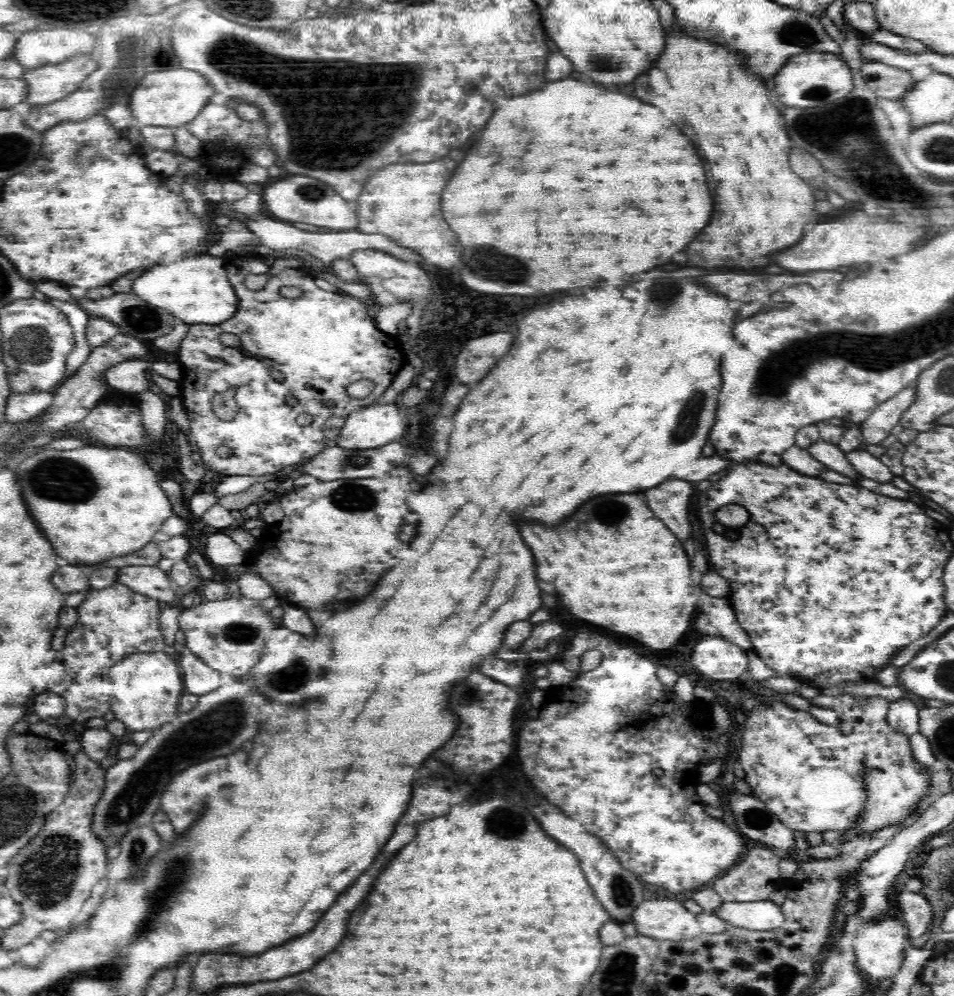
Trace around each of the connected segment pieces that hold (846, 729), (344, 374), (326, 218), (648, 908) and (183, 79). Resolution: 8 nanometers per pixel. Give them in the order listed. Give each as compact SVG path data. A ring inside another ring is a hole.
M858 696L851 702L852 707L844 712L838 711L837 716L841 721L840 730L844 734L850 735L850 743L854 743L854 746L858 751L862 752L862 761L865 766L866 781L866 806L864 806L864 814L862 818L858 818L856 826L852 830L842 830L844 841L855 837L856 835L863 835L864 833L873 833L880 830L882 827L888 825L901 825L904 819L919 805L921 798L927 793L929 786L931 785L930 779L932 773L929 773L924 766L920 766L912 757L912 750L910 749L909 736L900 734L897 730L892 730L889 724L886 722L886 715L890 706L890 701L882 697L860 697Z
M255 254L252 257L245 257L244 261L249 263L235 259L226 266L227 277L238 297L238 311L220 326L203 324L189 326L187 335L179 345L178 361L182 365L183 375L176 384L179 386L178 396L183 399L189 420L189 437L198 446L198 454L202 457L201 464L209 470L225 475L264 476L274 474L286 466L298 464L304 458L320 454L326 448L326 437L323 436L322 429L326 420L332 416L339 416L343 420L357 408L376 402L392 384L398 370L402 370L408 364L408 360L400 358L400 350L386 336L382 346L382 332L374 326L374 320L368 315L360 299L350 298L346 294L336 294L339 291L326 292L316 286L312 274L302 274L298 268L285 268L280 274L271 276L262 290L251 291L244 283L246 275L270 274L271 266L268 264L272 263L256 258ZM284 286L302 290L302 298L283 297L279 289ZM223 332L237 334L241 346L239 348L224 346L219 339ZM270 368L286 374L284 380L278 382L272 378ZM358 380L370 380L374 382L376 388L365 398L350 397L346 388ZM228 390L236 390L234 398L239 406L239 413L232 420L223 421L212 411L212 398L218 392ZM300 414L310 414L312 423L307 427L298 425L296 418ZM218 446L232 448L232 454L226 458L218 457L216 455Z
M291 176L268 186L262 193L262 202L266 204L269 214L286 222L306 222L332 230L350 230L359 223L355 206L350 206L352 203L336 194L330 186L326 186L326 182L318 182L310 176Z
M656 898L638 904L632 922L640 935L656 940L690 940L702 935L696 915L678 900Z
M176 68L147 73L132 91L130 108L137 126L180 127L188 124L214 96L215 88L195 70Z

